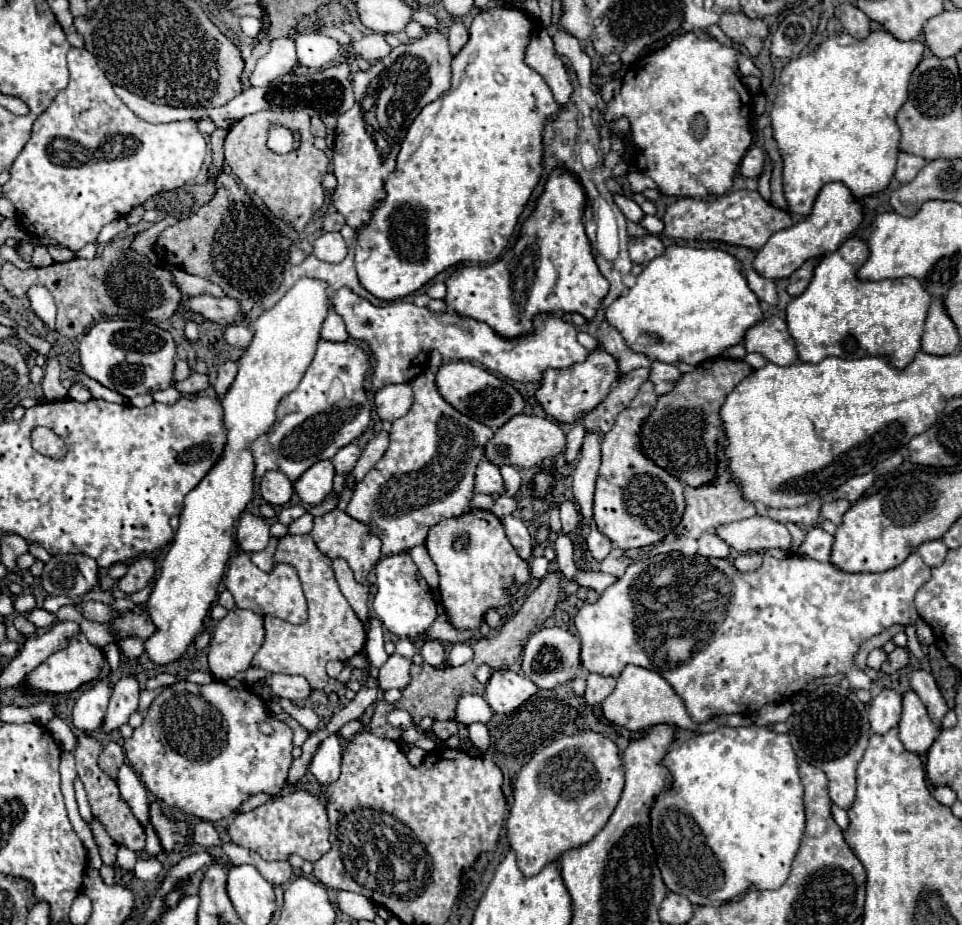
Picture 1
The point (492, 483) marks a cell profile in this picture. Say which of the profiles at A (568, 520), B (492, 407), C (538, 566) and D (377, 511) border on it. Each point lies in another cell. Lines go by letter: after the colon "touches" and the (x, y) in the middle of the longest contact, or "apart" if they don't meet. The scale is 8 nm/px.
A: apart
B: apart
C: apart
D: touches (475, 475)

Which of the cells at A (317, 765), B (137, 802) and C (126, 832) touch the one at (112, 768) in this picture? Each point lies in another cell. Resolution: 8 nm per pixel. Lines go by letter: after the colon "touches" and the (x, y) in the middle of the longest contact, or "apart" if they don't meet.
A: apart
B: touches (118, 771)
C: touches (102, 769)

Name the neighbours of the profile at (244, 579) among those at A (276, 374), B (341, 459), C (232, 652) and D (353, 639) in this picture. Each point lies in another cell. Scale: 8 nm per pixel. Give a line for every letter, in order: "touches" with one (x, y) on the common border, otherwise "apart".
A: touches (226, 568)
B: apart
C: touches (251, 610)
D: touches (303, 594)

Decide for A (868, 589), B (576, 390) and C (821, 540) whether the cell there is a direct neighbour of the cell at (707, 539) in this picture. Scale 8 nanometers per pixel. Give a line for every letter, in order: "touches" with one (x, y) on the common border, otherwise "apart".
A: touches (711, 557)
B: apart
C: apart

